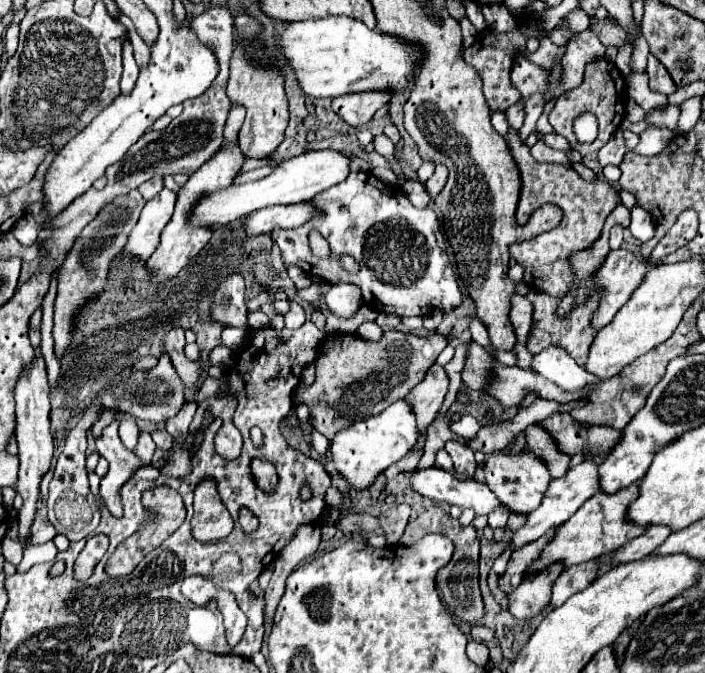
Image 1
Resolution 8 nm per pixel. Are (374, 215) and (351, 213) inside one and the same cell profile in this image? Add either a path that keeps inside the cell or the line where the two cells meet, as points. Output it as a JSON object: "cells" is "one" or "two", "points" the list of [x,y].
{"cells":"one","points":[[362,210]]}

